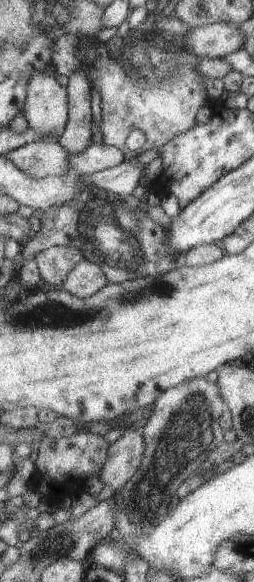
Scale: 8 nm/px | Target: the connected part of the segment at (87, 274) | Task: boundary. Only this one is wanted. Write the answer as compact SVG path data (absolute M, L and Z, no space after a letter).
M84 258L67 274L62 286L63 290L67 290L71 295L86 298L99 291L107 283L108 280L101 268Z

